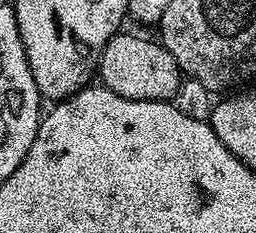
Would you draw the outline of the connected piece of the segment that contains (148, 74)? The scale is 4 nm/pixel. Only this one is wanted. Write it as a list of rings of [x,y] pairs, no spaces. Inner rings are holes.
[[[121,31],[111,37],[99,57],[97,75],[106,89],[122,98],[138,101],[168,101],[174,98],[183,72],[173,55],[158,40]]]

